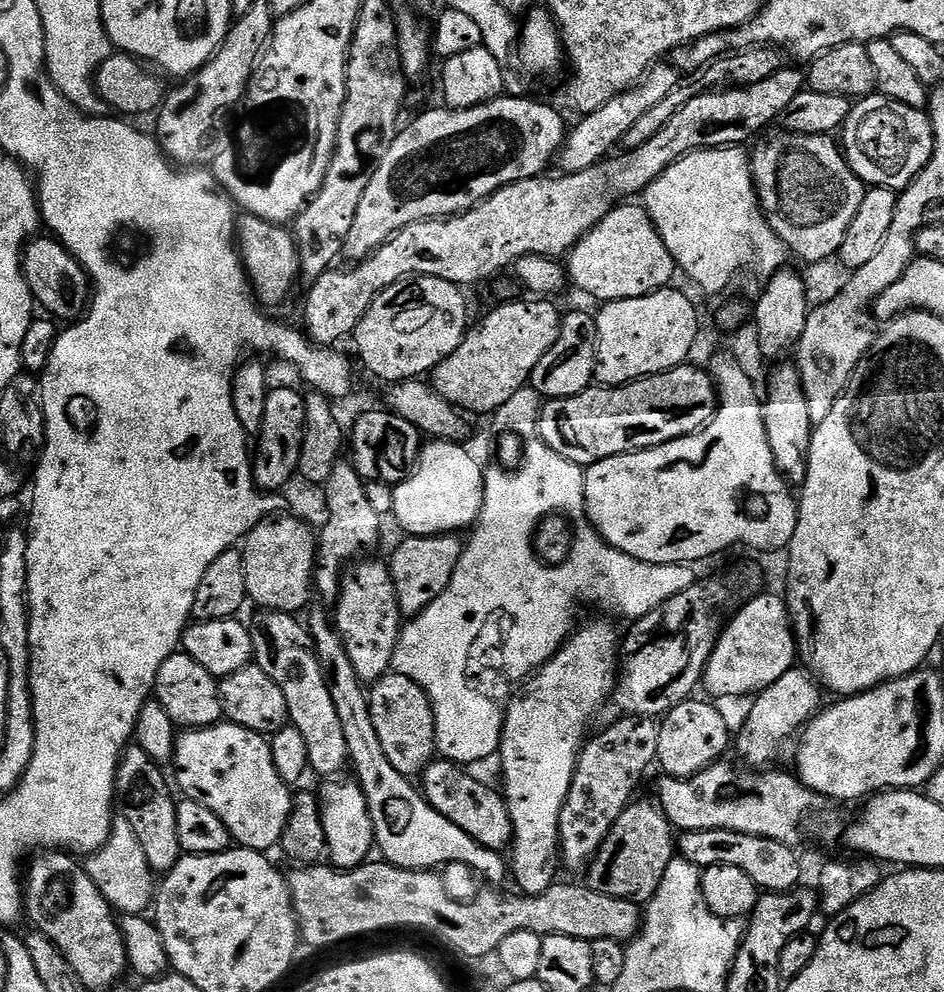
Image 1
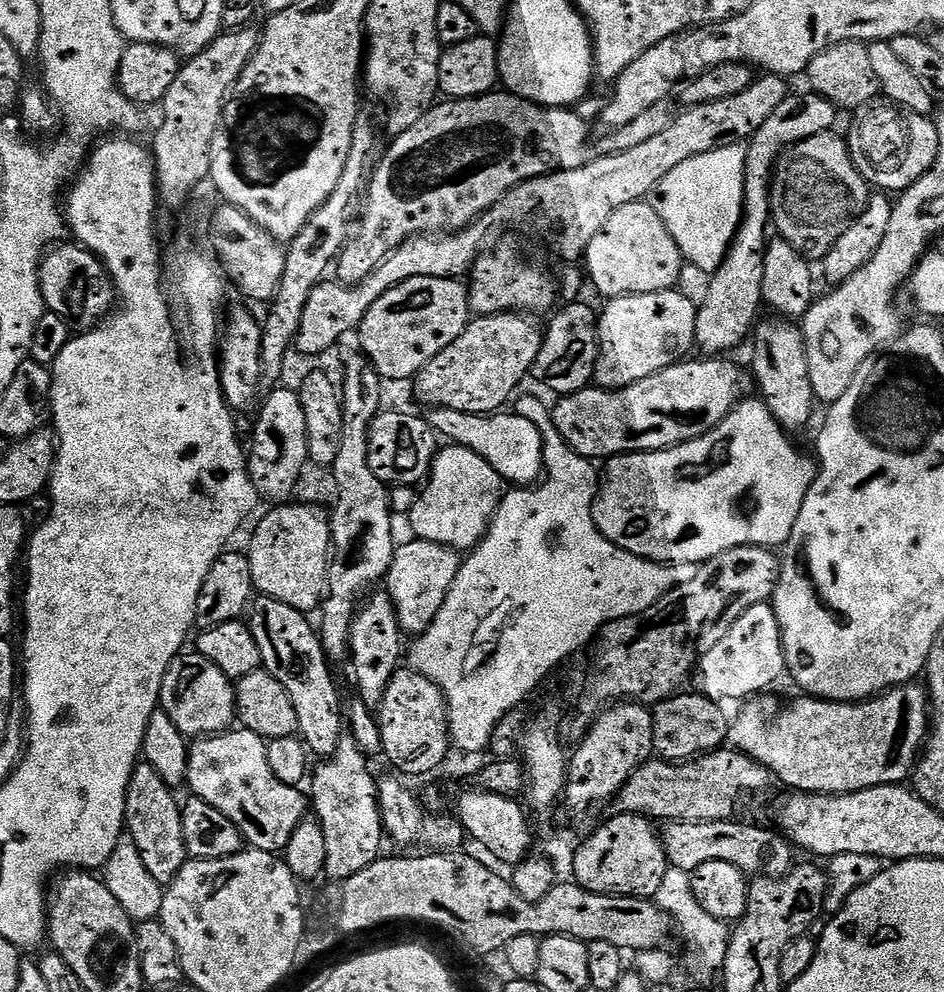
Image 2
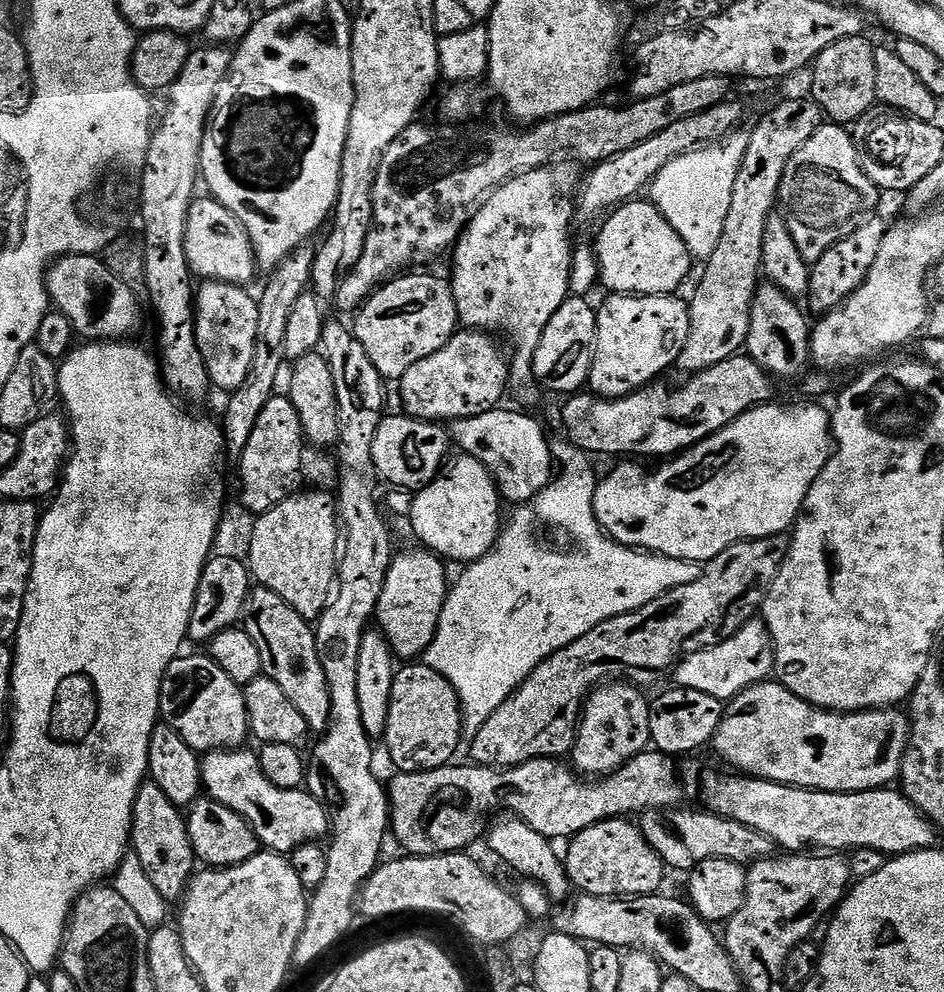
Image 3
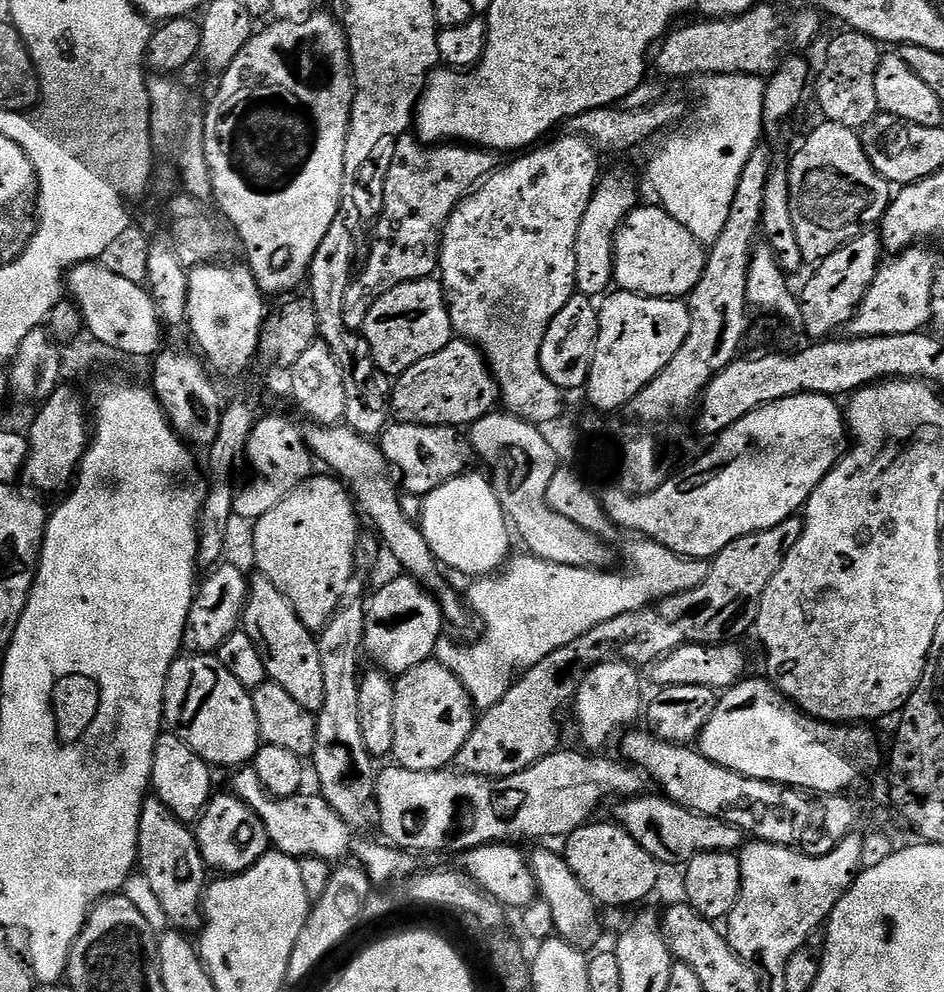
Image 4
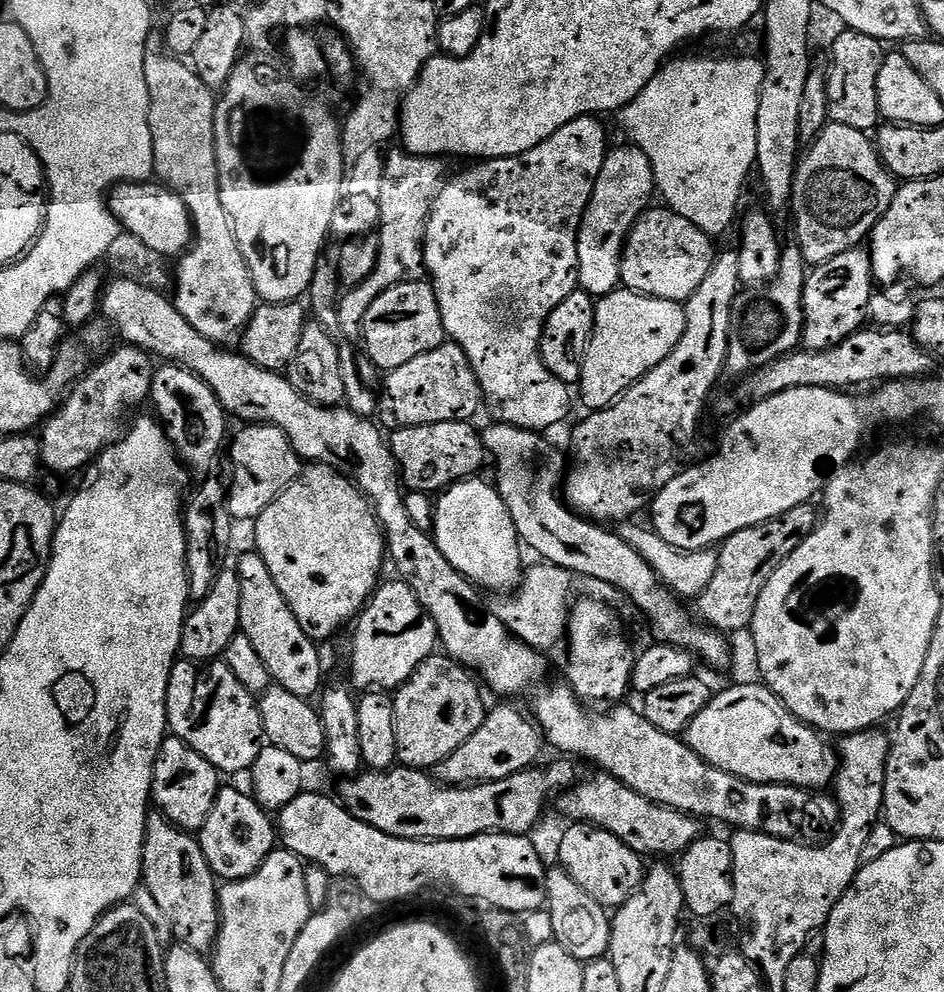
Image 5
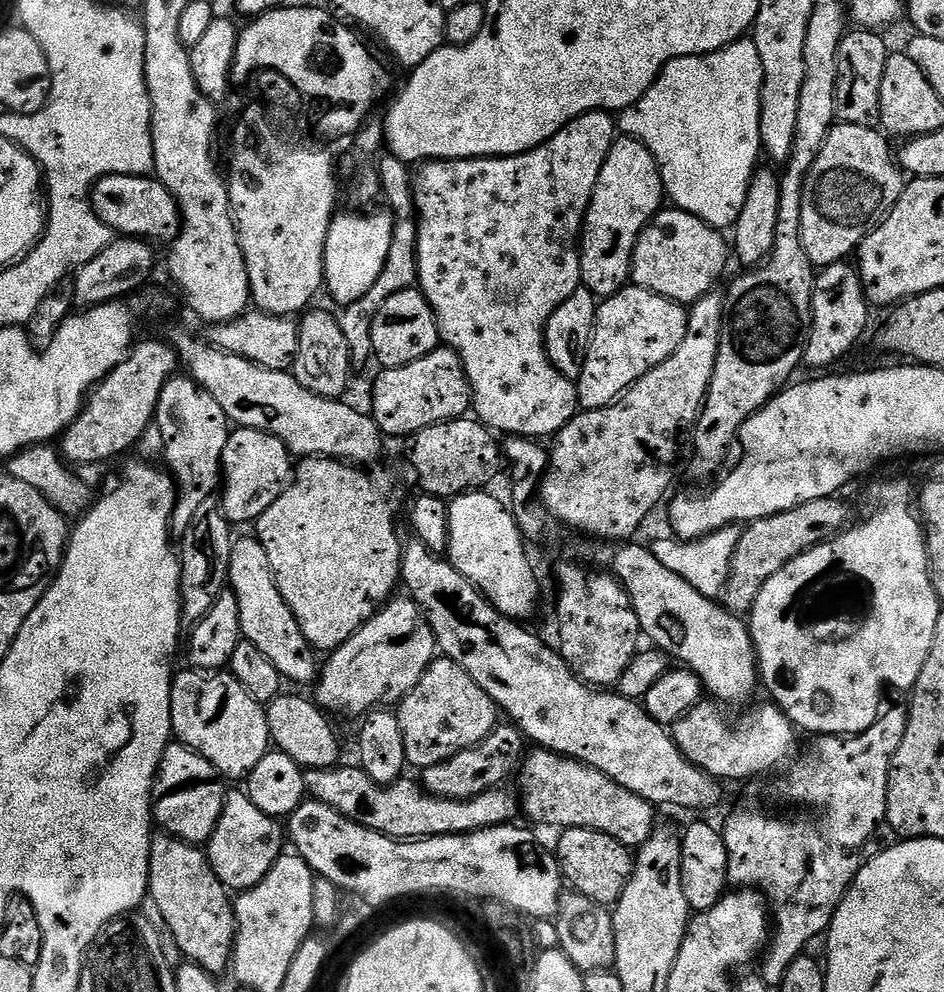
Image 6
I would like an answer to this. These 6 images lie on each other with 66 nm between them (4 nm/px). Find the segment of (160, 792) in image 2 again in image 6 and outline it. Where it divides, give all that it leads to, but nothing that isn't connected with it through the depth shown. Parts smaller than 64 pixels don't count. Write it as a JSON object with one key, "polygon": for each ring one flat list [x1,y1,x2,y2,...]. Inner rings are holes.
{"polygon":[[153,835,150,846,150,870,148,871,148,896,158,906,170,925,170,934,178,942,180,955,185,961,202,966,213,974,227,973,232,963,232,948,236,945,236,910,229,889,214,874,207,855,197,845,187,844,177,836]]}

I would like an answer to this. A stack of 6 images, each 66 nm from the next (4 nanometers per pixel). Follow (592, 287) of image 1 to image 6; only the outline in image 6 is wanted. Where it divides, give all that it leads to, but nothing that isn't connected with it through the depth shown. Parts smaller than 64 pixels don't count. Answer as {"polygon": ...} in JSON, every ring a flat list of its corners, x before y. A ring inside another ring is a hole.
{"polygon":[[675,206,656,213,638,238,632,255,631,283,676,304,691,306,713,291,728,268,730,244,723,231,711,228,702,218]]}

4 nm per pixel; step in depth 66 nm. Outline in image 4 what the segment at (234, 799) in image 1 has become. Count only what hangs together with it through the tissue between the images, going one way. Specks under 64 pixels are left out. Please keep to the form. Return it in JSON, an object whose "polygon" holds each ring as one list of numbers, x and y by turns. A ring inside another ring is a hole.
{"polygon":[[252,766,241,767,233,776,236,777,232,780,231,795,258,814,262,826,266,826,268,843,275,851,287,856,316,857,329,862,340,862,347,857,344,855,352,848,353,829,324,801,323,796,301,794,287,796,285,800,275,799,269,796,262,782,258,782,258,774]]}

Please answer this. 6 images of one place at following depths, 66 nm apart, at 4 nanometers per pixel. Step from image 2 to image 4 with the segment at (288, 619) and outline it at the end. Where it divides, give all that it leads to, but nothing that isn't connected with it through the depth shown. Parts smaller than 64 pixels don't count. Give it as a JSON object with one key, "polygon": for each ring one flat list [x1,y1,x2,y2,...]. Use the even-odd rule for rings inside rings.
{"polygon":[[259,574,251,577,248,586,248,602,244,606,242,631,250,634,262,662,266,665,266,674,273,684,280,684,298,706,310,713,317,713,326,698,322,683,322,658,318,658,317,637,302,622,302,618,290,606,290,602,270,582,270,578]]}

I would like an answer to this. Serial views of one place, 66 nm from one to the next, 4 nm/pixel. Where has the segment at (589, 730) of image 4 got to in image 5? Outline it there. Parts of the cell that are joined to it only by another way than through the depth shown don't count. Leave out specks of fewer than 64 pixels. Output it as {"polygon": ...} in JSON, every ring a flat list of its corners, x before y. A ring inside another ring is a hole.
{"polygon":[[577,599,568,614,567,644,566,680,578,699,589,705,612,706,623,701,620,699,624,695,629,695,637,653,632,652,631,646,628,645,628,640,620,629,620,620,610,605,603,604,600,600]]}

